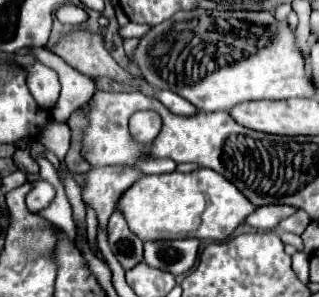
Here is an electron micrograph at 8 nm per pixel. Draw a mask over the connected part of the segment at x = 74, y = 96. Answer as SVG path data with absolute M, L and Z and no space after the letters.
M32 47L30 54L58 74L62 91L60 91L60 99L54 105L52 113L58 121L68 121L70 113L92 97L92 91L94 91L92 79L78 73L76 69L70 69L70 65L66 65L64 60L45 48L36 47L35 52L35 47Z

